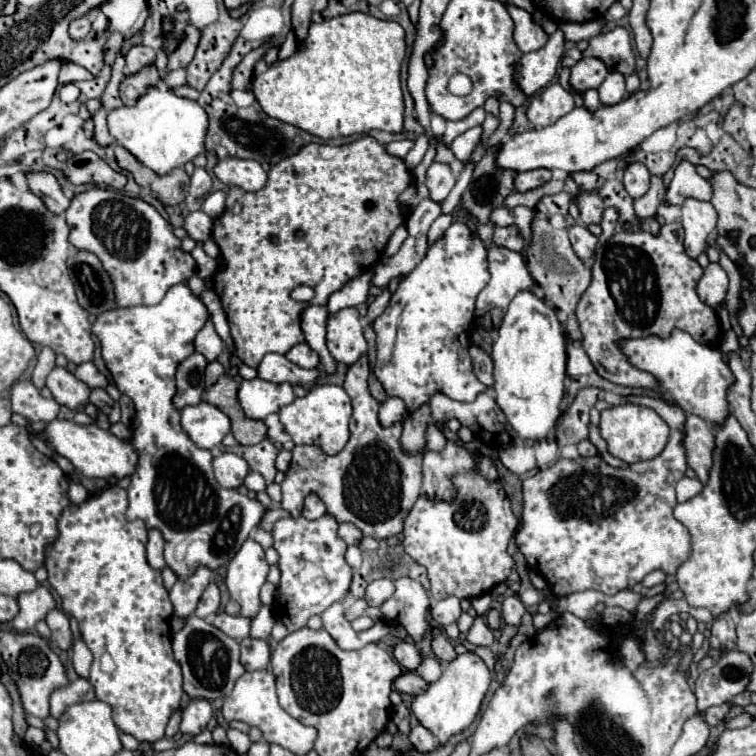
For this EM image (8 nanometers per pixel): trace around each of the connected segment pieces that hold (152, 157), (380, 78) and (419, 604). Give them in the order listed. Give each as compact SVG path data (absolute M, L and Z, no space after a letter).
M147 87L147 93L141 95L133 107L123 105L113 109L107 115L107 125L109 133L127 151L159 175L165 175L175 167L183 167L197 153L205 151L203 137L207 131L207 113L197 101L179 97L171 89Z
M347 13L347 15L339 15L333 19L325 19L321 23L311 23L307 37L299 43L297 53L291 55L285 61L277 61L273 65L267 67L265 73L257 75L253 81L253 93L255 99L259 101L261 109L269 115L275 117L279 121L287 121L289 125L295 125L315 137L321 139L333 139L333 137L347 137L347 135L359 135L359 133L367 133L371 129L383 129L383 131L401 131L403 129L403 93L401 93L401 83L399 83L399 69L401 69L401 61L405 59L405 33L403 27L391 19L377 19L373 15L367 13Z
M401 577L395 581L395 593L391 599L381 605L381 613L387 623L403 625L407 633L419 641L429 631L429 605L429 593L421 587L421 583L411 577Z

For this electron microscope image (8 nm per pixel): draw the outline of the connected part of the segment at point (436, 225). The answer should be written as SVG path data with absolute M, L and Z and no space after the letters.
M445 213L439 215L439 217L433 221L433 225L431 225L429 233L427 233L427 237L429 237L429 245L431 245L435 239L439 239L451 223L453 223L453 215L445 215Z

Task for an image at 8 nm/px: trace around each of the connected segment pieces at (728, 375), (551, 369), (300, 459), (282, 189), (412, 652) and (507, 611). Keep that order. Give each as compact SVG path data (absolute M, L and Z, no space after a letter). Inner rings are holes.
M673 329L669 337L623 339L619 341L619 347L627 355L629 363L651 373L659 381L659 387L667 395L671 395L671 399L685 413L695 413L713 425L721 425L729 415L725 393L727 387L733 383L733 373L719 349L695 341L683 329Z
M531 291L517 293L497 329L497 339L493 341L491 359L493 359L493 377L495 377L493 389L497 393L495 401L503 409L511 427L523 439L535 439L535 441L545 439L549 429L557 423L561 415L559 405L563 399L563 381L565 381L565 335L555 311L543 299L535 297Z
M363 355L359 361L349 365L345 373L343 389L353 401L353 417L349 425L351 437L339 453L327 455L323 449L319 449L319 445L293 447L293 459L281 483L281 507L289 511L291 517L299 517L305 495L317 493L337 523L349 521L357 525L365 537L387 539L403 531L403 521L421 493L423 453L415 453L415 457L403 453L403 447L399 445L403 425L399 421L391 427L383 427L379 423L379 403L367 389L367 377L369 363Z
M363 135L347 145L323 145L309 143L299 153L281 159L271 165L267 183L259 191L245 191L235 185L229 187L227 207L213 221L211 239L219 245L223 263L213 273L213 291L219 295L227 313L231 337L237 357L249 367L257 367L267 353L287 353L293 345L303 343L299 317L309 305L327 305L333 291L341 289L353 277L365 273L375 263L393 231L405 223L409 211L399 203L399 195L413 185L413 173L403 159L389 155L387 149L371 135ZM241 203L241 213L233 213L233 205ZM353 247L361 249L361 257L355 257ZM297 285L309 285L315 289L315 297L309 303L291 299L291 291Z
M399 641L393 647L393 657L395 657L395 661L399 661L399 665L403 669L409 669L409 671L415 671L419 667L419 661L421 661L417 647L413 643L407 643L407 641Z
M507 597L507 599L503 601L503 611L501 611L501 615L503 615L503 621L505 621L505 623L509 623L509 625L519 625L523 613L525 613L525 605L521 603L519 597Z

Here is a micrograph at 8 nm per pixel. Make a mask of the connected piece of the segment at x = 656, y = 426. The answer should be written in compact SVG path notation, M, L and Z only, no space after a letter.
M623 403L623 405L601 411L599 431L601 431L601 437L607 441L609 453L613 457L619 457L625 463L635 463L635 461L657 457L669 439L667 423L653 409L633 405L633 403Z

